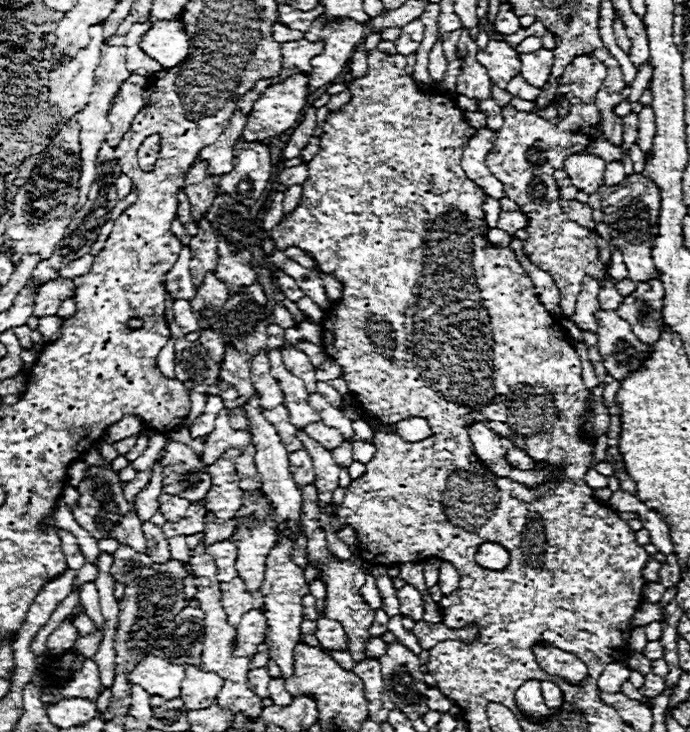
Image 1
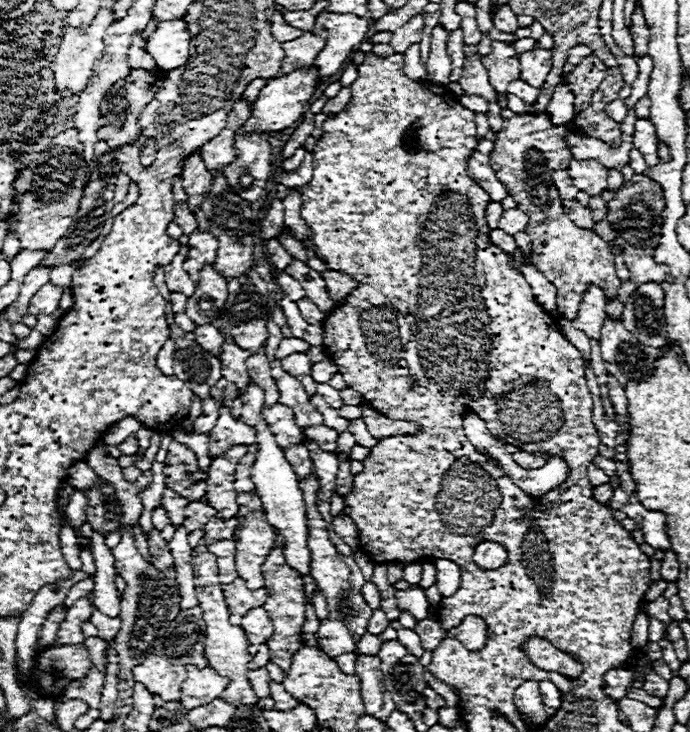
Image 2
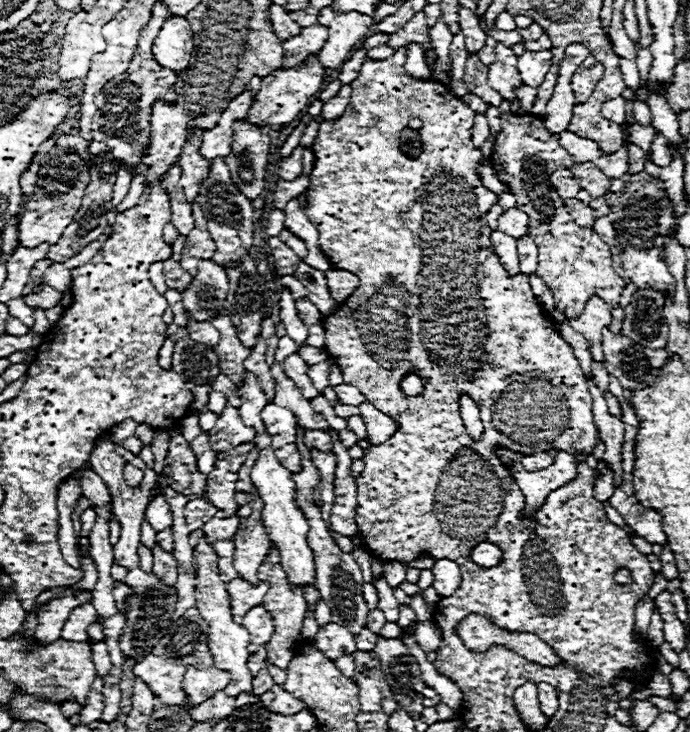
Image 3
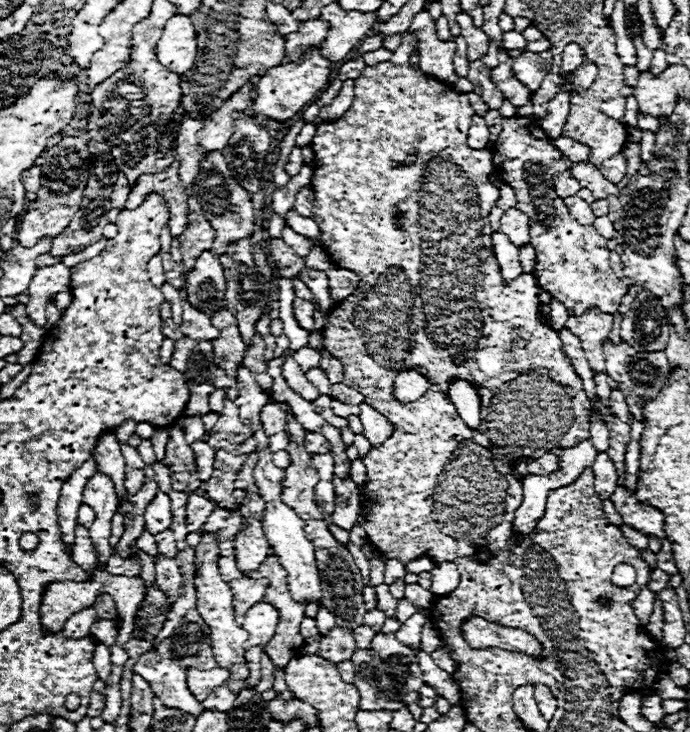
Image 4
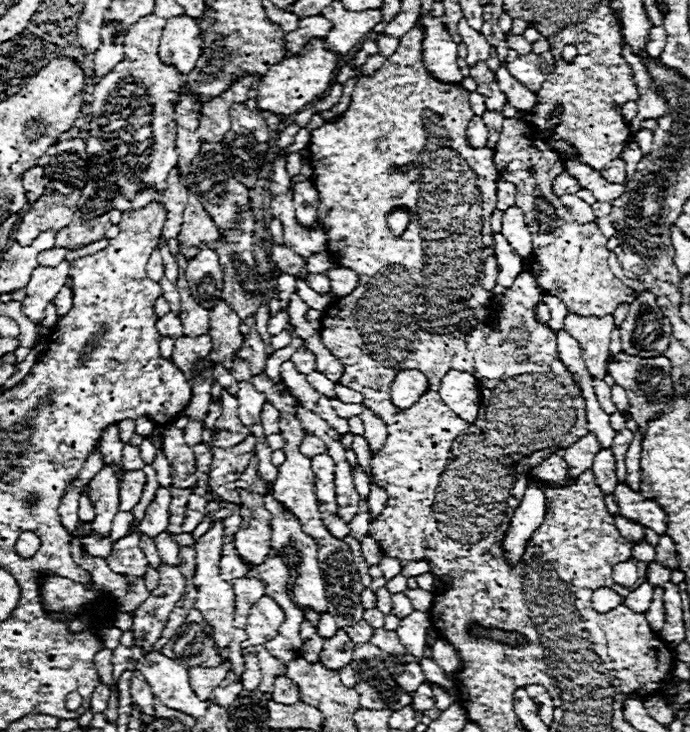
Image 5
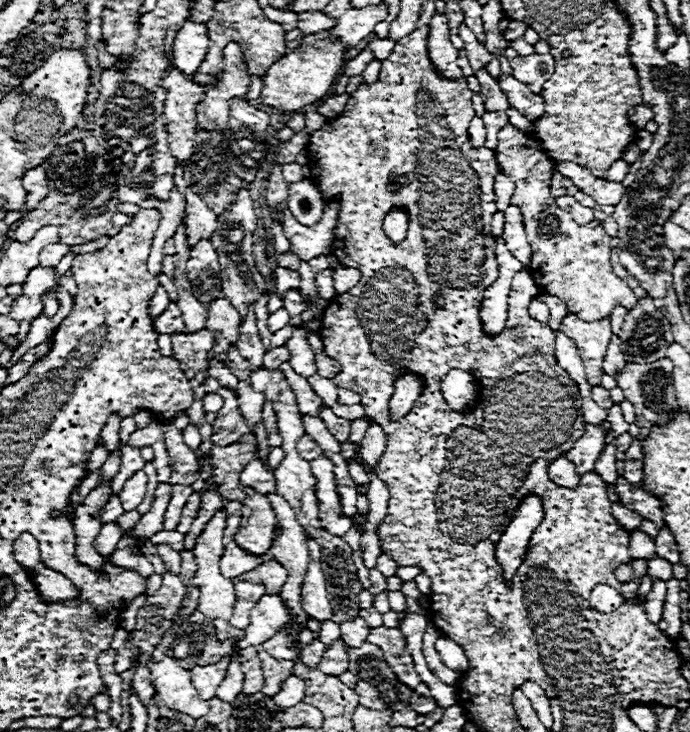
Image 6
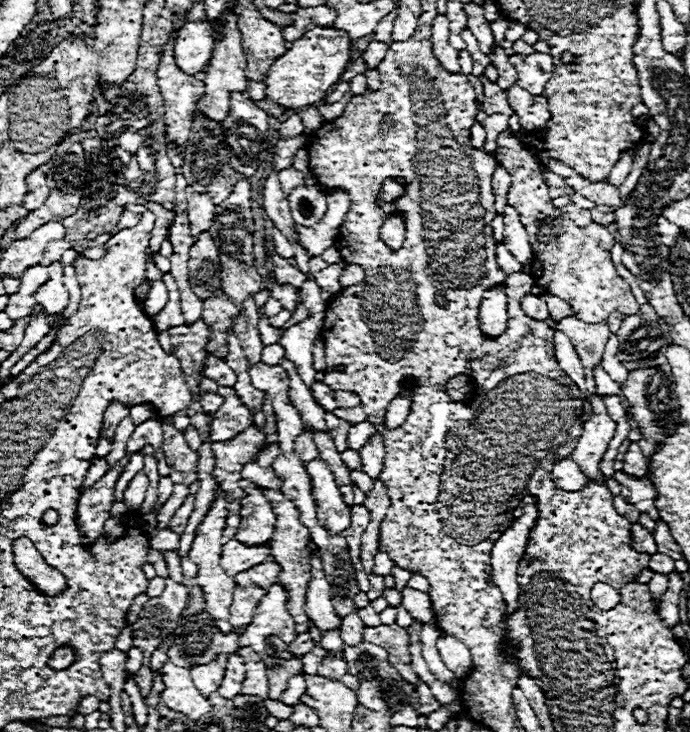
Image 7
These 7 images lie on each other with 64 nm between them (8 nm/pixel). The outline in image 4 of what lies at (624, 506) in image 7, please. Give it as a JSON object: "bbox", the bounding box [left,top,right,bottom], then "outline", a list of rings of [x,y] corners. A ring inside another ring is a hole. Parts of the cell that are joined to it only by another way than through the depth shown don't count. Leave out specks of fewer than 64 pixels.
{"bbox":[620,524,648,550],"outline":[[[622,524],[620,530],[626,534],[626,540],[628,540],[634,548],[638,548],[638,550],[648,548],[648,536],[646,536],[646,534],[638,532],[636,528],[632,528],[632,526],[628,526],[628,524]]]}

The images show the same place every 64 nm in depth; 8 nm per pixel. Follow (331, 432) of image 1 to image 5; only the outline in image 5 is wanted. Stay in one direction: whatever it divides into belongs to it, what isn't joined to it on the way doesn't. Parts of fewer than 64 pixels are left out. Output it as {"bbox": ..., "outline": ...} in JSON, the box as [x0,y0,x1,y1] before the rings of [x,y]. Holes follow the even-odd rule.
{"bbox":[300,434,326,458],"outline":[[[306,434],[304,440],[302,440],[302,444],[300,444],[300,452],[302,452],[304,456],[312,458],[312,456],[324,454],[324,452],[326,452],[326,446],[324,446],[324,442],[320,442],[320,438],[316,438],[316,436],[312,436],[312,434]]]}

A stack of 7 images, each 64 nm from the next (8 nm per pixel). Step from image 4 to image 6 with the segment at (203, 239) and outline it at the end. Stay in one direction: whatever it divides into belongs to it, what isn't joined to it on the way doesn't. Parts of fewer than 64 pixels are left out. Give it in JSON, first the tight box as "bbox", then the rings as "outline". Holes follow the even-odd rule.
{"bbox":[186,190,218,248],"outline":[[[186,190],[186,234],[190,248],[204,236],[212,236],[216,224],[218,222],[214,210],[210,210],[208,204],[198,194]]]}

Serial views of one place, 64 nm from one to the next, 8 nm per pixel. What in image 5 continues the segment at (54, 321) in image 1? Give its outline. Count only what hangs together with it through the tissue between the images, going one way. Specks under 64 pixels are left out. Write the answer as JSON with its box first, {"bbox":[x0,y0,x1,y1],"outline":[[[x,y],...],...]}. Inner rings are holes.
{"bbox":[20,260,69,324],"outline":[[[64,260],[54,268],[38,266],[34,268],[28,284],[26,284],[26,298],[20,302],[24,316],[28,316],[34,324],[44,320],[44,308],[58,290],[66,284],[66,276],[69,272],[69,262]]]}

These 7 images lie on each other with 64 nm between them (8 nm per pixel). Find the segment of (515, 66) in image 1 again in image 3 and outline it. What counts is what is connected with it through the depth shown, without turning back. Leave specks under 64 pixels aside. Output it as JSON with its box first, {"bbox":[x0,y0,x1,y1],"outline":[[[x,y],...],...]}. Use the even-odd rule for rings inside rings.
{"bbox":[488,44,522,102],"outline":[[[496,44],[496,62],[488,66],[488,82],[496,92],[500,92],[510,102],[520,102],[520,98],[514,94],[516,88],[520,88],[522,80],[516,68],[516,54],[512,48],[506,48],[504,44]]]}

